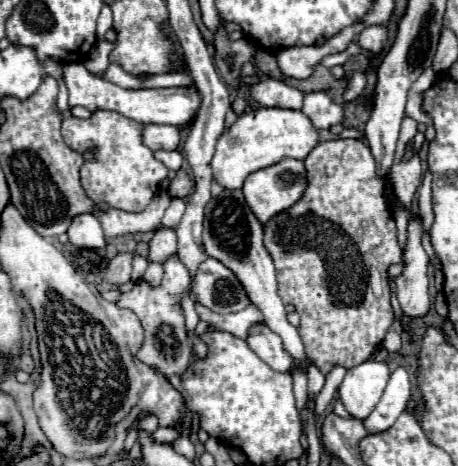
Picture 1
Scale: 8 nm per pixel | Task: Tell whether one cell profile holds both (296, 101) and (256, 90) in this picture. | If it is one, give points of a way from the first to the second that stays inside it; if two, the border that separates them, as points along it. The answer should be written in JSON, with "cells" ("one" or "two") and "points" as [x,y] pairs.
{"cells":"one","points":[[286,90]]}

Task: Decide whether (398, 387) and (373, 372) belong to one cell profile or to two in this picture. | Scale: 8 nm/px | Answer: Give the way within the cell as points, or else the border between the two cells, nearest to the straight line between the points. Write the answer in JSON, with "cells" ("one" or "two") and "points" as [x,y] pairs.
{"cells":"two","points":[[363,420],[373,413],[376,405],[380,402],[385,388],[388,386],[392,370]]}

